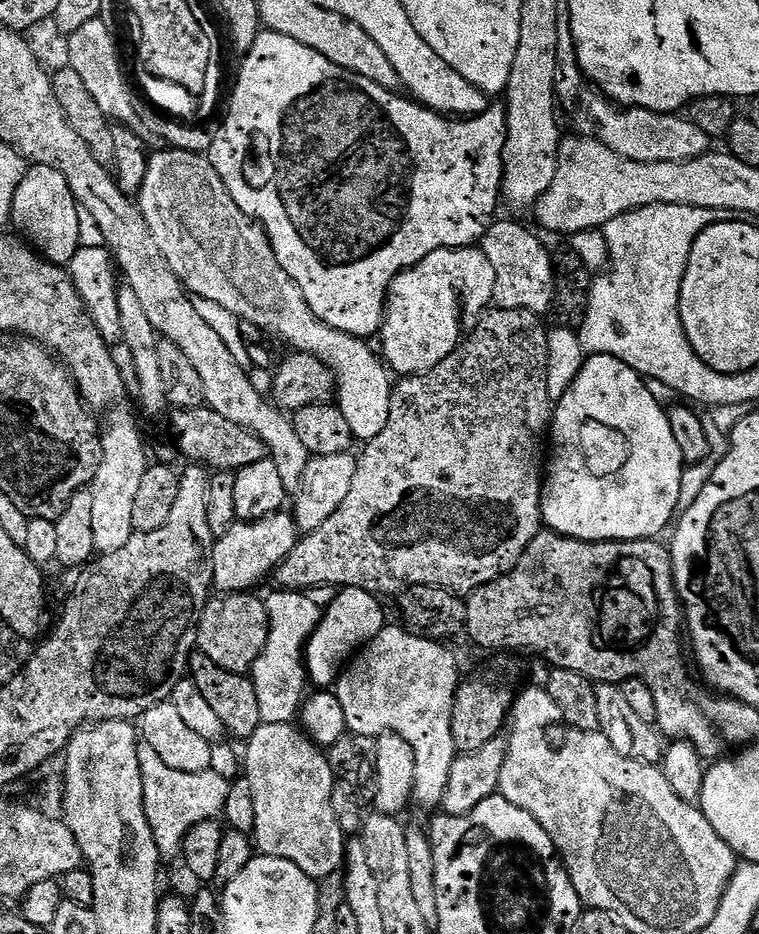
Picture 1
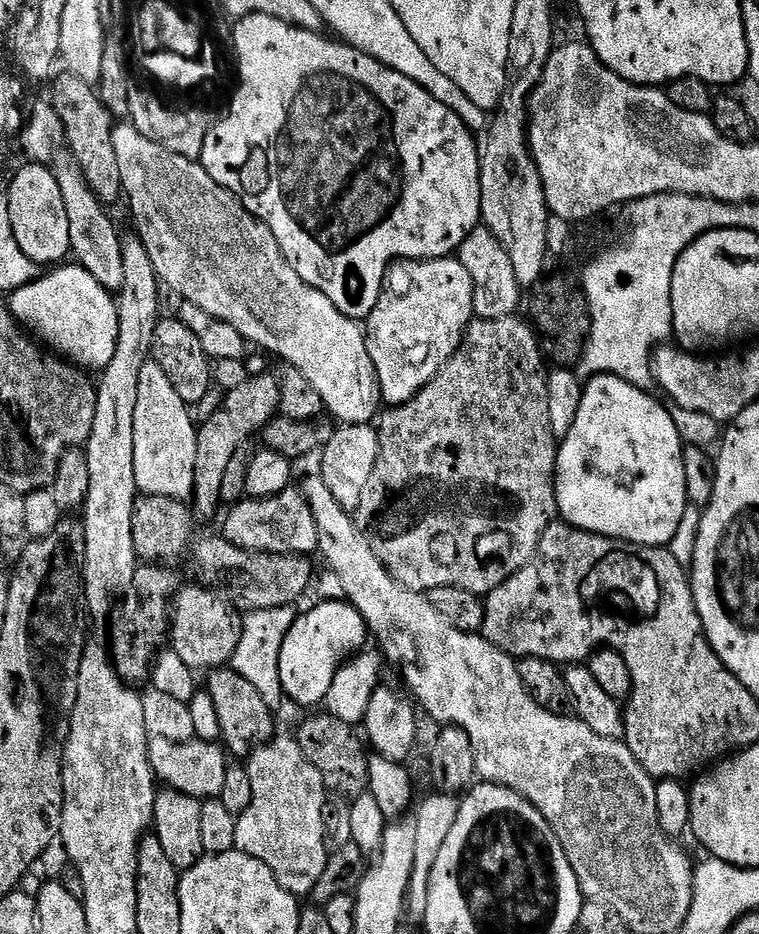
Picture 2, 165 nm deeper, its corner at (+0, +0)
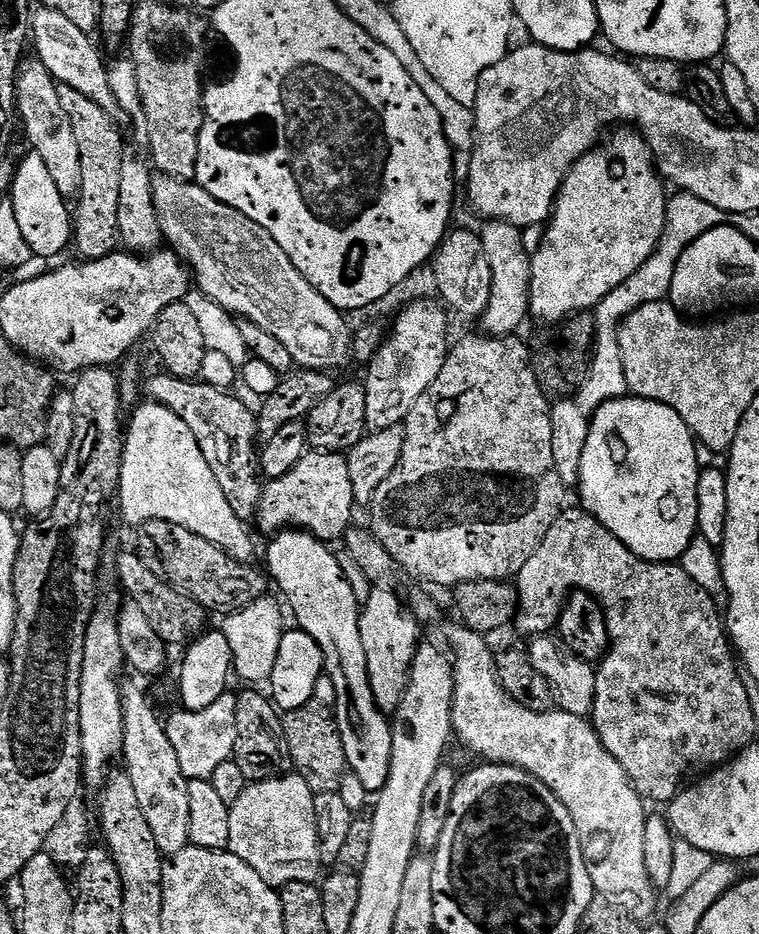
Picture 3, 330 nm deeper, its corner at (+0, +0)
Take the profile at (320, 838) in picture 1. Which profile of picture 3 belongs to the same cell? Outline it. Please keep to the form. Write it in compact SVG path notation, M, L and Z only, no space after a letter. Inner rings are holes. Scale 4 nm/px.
M295 774L272 776L269 780L254 780L242 790L238 802L230 805L230 842L227 851L233 852L262 882L277 890L290 882L306 882L316 884L322 876L320 862L320 835L318 834L318 818L314 814L316 793L306 786L302 777Z

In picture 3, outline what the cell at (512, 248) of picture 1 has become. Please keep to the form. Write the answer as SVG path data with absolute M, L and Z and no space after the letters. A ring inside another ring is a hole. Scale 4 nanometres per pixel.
M464 228L458 229L457 232L456 229L449 231L436 250L436 255L430 264L431 268L432 276L436 279L436 288L440 291L439 299L453 313L456 311L460 316L483 317L490 302L492 271L490 260L486 258L486 250L475 231L467 232Z

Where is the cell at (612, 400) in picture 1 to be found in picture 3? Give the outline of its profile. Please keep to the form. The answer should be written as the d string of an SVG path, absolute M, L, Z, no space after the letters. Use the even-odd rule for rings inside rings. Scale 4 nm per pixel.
M626 395L619 400L608 400L599 408L588 425L586 450L582 450L580 467L579 503L618 542L622 542L643 560L659 564L679 561L680 556L698 535L698 478L702 461L696 457L698 441L692 431L678 418L670 406L657 400L641 400Z

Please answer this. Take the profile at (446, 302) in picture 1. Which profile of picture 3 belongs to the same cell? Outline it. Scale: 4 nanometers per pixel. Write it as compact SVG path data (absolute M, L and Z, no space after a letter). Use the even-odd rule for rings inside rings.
M416 300L413 304L406 305L401 310L400 317L393 322L392 332L390 328L385 335L384 344L366 365L368 377L363 377L362 380L366 390L366 422L373 432L403 424L414 402L418 402L418 398L426 394L430 382L434 382L434 378L442 374L442 366L450 347L449 313L443 303L433 300Z

